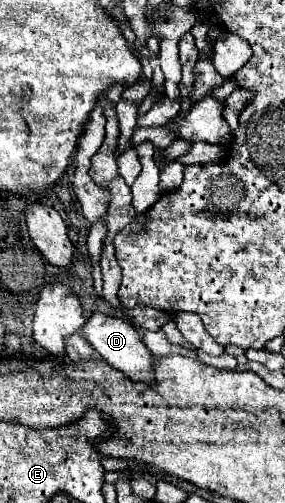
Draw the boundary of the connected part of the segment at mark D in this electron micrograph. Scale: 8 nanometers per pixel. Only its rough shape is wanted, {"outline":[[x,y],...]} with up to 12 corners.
{"outline":[[95,312],[83,338],[131,380],[153,380],[153,356],[129,320]]}

